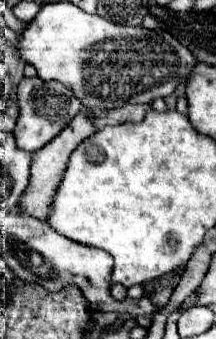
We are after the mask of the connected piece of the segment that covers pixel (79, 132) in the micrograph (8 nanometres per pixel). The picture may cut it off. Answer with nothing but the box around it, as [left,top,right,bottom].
[18,111,96,221]

